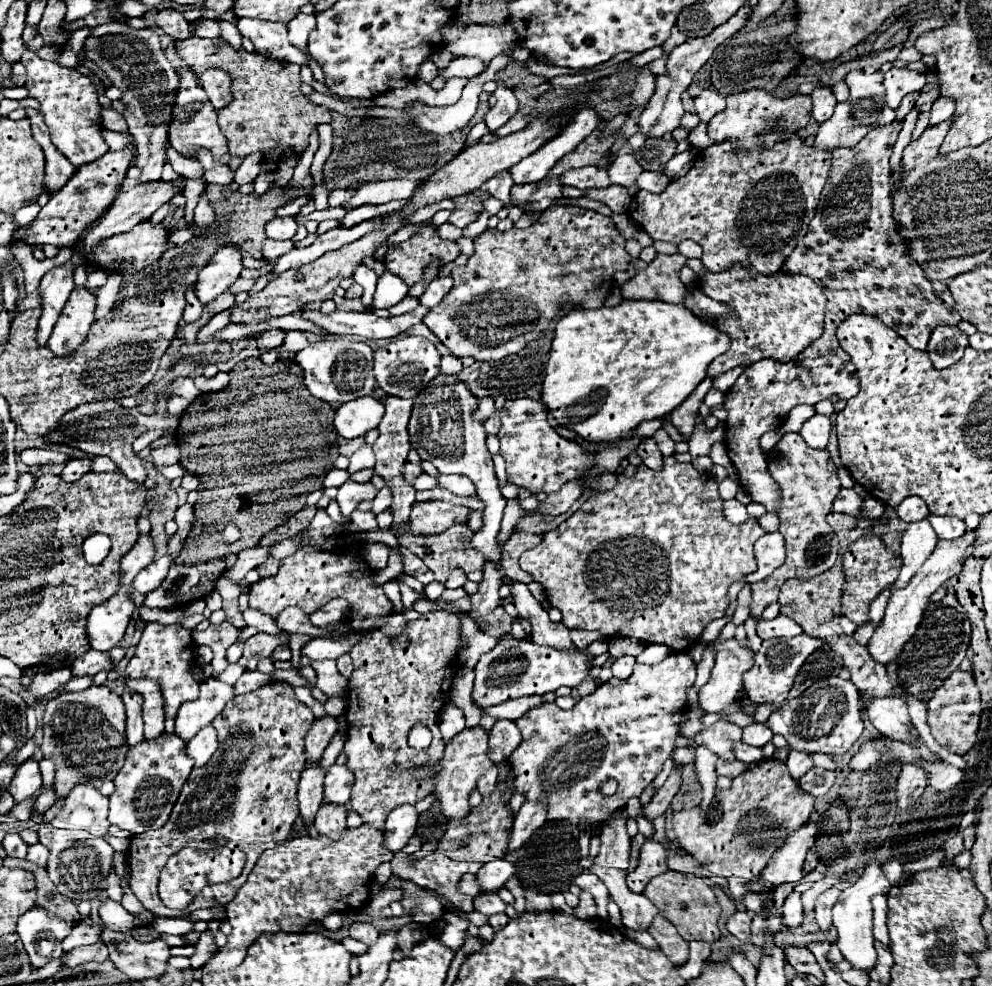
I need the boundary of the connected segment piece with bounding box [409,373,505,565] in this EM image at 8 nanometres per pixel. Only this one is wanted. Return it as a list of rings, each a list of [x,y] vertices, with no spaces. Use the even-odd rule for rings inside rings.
[[[437,375],[431,385],[431,391],[419,393],[415,403],[413,403],[413,413],[409,421],[409,437],[411,445],[417,449],[421,459],[431,461],[439,473],[459,473],[469,477],[475,483],[477,497],[483,501],[483,525],[479,531],[473,533],[471,537],[471,547],[479,553],[485,555],[485,561],[491,561],[495,565],[501,565],[501,547],[497,545],[495,537],[499,533],[499,525],[503,519],[503,509],[505,509],[505,497],[499,491],[499,481],[495,481],[495,471],[493,471],[493,461],[491,455],[485,447],[487,433],[483,429],[481,421],[473,421],[469,413],[473,411],[473,401],[477,401],[469,389],[465,389],[461,383],[451,383],[459,381],[457,375]]]

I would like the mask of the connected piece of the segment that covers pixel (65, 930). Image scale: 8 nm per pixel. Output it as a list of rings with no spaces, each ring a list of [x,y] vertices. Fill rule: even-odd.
[[[33,907],[27,913],[23,913],[17,921],[17,933],[25,945],[25,951],[31,959],[31,967],[41,967],[49,961],[49,957],[41,957],[37,953],[37,943],[43,939],[51,941],[63,941],[71,931],[71,925],[65,925],[65,921],[57,919],[43,907]]]

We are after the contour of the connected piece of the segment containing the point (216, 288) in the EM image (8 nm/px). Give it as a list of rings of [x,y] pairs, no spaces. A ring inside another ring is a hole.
[[[239,245],[221,247],[207,267],[199,271],[199,279],[195,283],[195,293],[199,301],[205,305],[221,295],[241,273],[241,251]]]

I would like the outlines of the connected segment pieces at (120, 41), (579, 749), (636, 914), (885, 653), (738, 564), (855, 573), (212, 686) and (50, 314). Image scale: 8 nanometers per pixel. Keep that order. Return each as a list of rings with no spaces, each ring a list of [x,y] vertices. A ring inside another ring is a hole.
[[[109,21],[103,25],[97,25],[91,35],[85,39],[85,55],[91,59],[97,67],[103,69],[103,73],[109,77],[109,81],[123,91],[121,103],[125,107],[123,119],[129,125],[129,133],[133,135],[135,147],[137,147],[137,167],[141,169],[141,183],[143,181],[157,181],[161,179],[161,169],[165,163],[165,149],[169,147],[169,121],[173,113],[173,101],[177,97],[179,87],[179,75],[171,67],[169,59],[165,57],[159,35],[153,29],[133,29],[127,23]],[[113,43],[113,49],[91,49],[91,45],[109,45]]]
[[[669,653],[669,657],[657,665],[637,663],[633,675],[625,681],[609,679],[599,685],[591,695],[581,697],[573,709],[563,711],[555,703],[543,703],[529,709],[515,723],[523,735],[523,741],[509,755],[513,769],[513,787],[525,795],[527,801],[547,801],[549,821],[569,821],[573,825],[597,825],[605,823],[613,813],[621,811],[631,797],[639,797],[647,785],[661,773],[661,767],[669,753],[675,749],[679,735],[679,723],[687,705],[687,689],[695,683],[695,661],[681,653]],[[605,779],[615,779],[619,789],[611,797],[595,795],[595,789]]]
[[[591,867],[591,873],[595,873],[605,883],[609,897],[621,909],[623,925],[627,929],[647,930],[651,926],[653,919],[659,913],[659,909],[651,901],[647,901],[645,895],[637,895],[627,887],[625,871],[617,873],[617,869]]]
[[[965,531],[959,539],[955,541],[937,541],[937,547],[935,551],[927,557],[927,561],[921,565],[921,569],[911,577],[909,585],[903,587],[903,589],[897,589],[891,599],[889,599],[889,605],[887,605],[887,611],[885,611],[885,617],[881,621],[881,625],[875,629],[867,649],[869,653],[873,655],[875,661],[879,661],[881,665],[887,665],[891,659],[895,659],[901,651],[901,647],[913,637],[917,625],[921,623],[921,617],[923,617],[923,611],[929,603],[929,597],[939,589],[939,585],[957,575],[963,567],[963,561],[965,561],[965,547],[971,545],[971,541],[975,539],[975,533],[973,531]]]
[[[663,457],[663,469],[661,471],[653,471],[645,465],[639,465],[633,477],[621,477],[619,475],[619,481],[611,491],[603,491],[603,493],[591,491],[585,505],[579,511],[575,511],[569,519],[565,519],[557,529],[543,533],[543,541],[537,547],[527,549],[521,555],[519,563],[521,563],[521,569],[525,569],[533,577],[533,581],[543,585],[551,607],[557,607],[563,613],[563,623],[569,629],[589,629],[589,631],[599,629],[611,639],[635,637],[635,639],[645,641],[645,643],[659,643],[659,645],[667,645],[673,651],[683,651],[697,641],[697,637],[701,635],[701,631],[705,629],[705,625],[709,621],[725,615],[729,585],[739,581],[743,575],[753,573],[757,569],[753,545],[763,533],[765,531],[761,529],[761,525],[757,523],[755,517],[749,517],[741,525],[727,521],[727,517],[723,515],[723,499],[717,493],[717,481],[711,475],[699,473],[691,463],[677,463],[673,457]]]
[[[869,533],[861,539],[857,539],[855,543],[849,545],[849,549],[843,555],[843,569],[845,569],[845,587],[843,587],[843,609],[841,613],[851,619],[855,625],[867,623],[869,621],[869,603],[891,583],[895,583],[897,575],[899,575],[899,567],[901,567],[901,559],[895,557],[893,553],[889,553],[883,545],[883,541]]]
[[[219,679],[203,681],[199,697],[181,705],[175,719],[175,735],[183,741],[189,741],[199,729],[209,725],[213,717],[217,717],[233,697],[233,685],[221,683]]]
[[[77,249],[73,251],[73,259],[63,265],[47,271],[47,275],[39,283],[39,295],[41,295],[41,317],[37,327],[37,345],[47,345],[47,339],[51,335],[51,329],[55,321],[59,319],[61,309],[65,307],[75,283],[73,283],[73,267],[85,265],[81,261],[81,253]]]

